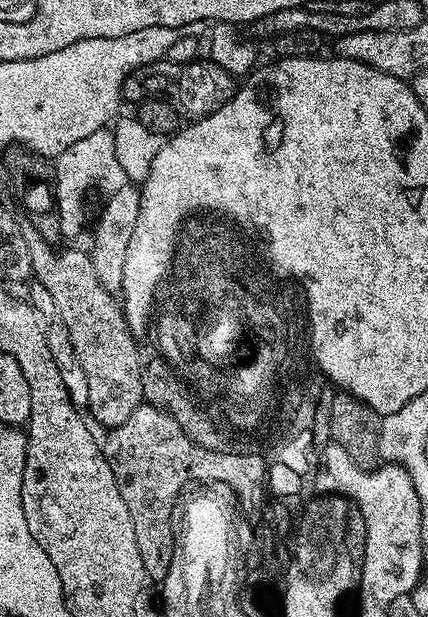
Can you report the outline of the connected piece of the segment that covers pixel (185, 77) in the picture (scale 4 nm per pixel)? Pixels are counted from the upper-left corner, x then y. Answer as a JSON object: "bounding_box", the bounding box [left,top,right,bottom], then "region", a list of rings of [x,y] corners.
{"bounding_box":[139,59,238,119],"region":[[[167,59],[155,61],[153,65],[145,65],[143,69],[139,70],[139,77],[140,85],[148,92],[145,94],[149,98],[170,103],[180,112],[181,118],[184,119],[199,119],[214,111],[218,111],[218,107],[222,107],[225,103],[232,100],[238,88],[237,78],[228,73],[227,70],[216,65],[215,61],[211,59],[197,59],[189,65],[182,66],[176,65]]]}

